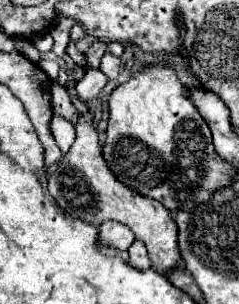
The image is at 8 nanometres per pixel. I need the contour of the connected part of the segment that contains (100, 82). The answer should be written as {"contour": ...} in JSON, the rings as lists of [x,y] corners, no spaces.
{"contour":[[[88,70],[84,78],[76,84],[76,94],[82,102],[90,102],[98,96],[98,92],[106,86],[106,76],[100,70]]]}

